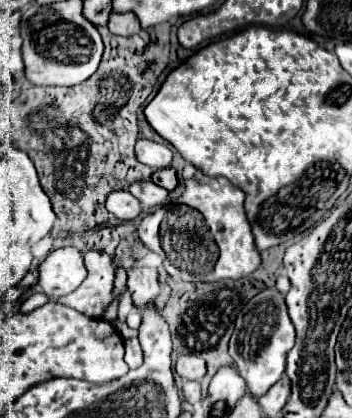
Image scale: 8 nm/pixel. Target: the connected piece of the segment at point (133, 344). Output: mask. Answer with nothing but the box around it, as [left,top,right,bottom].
[125,337,143,369]

